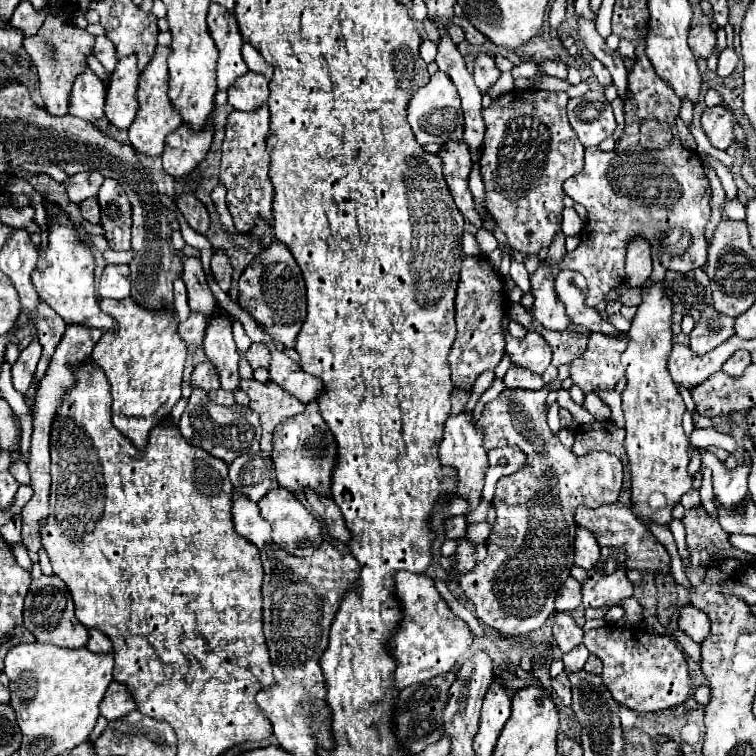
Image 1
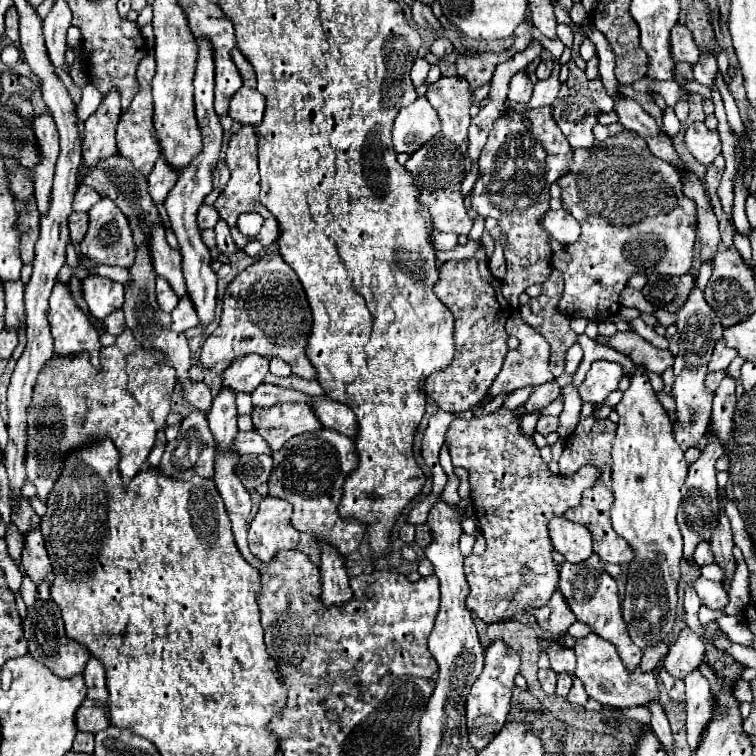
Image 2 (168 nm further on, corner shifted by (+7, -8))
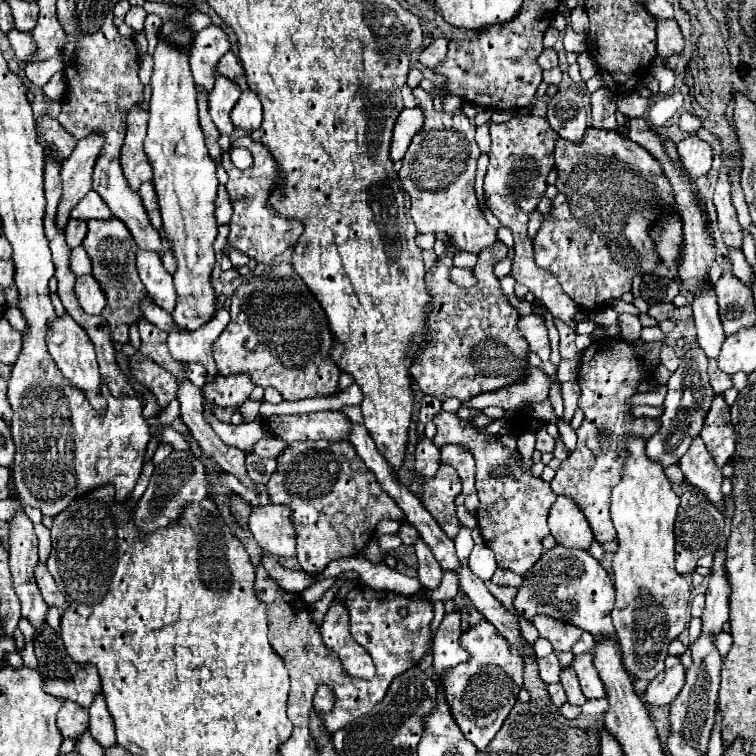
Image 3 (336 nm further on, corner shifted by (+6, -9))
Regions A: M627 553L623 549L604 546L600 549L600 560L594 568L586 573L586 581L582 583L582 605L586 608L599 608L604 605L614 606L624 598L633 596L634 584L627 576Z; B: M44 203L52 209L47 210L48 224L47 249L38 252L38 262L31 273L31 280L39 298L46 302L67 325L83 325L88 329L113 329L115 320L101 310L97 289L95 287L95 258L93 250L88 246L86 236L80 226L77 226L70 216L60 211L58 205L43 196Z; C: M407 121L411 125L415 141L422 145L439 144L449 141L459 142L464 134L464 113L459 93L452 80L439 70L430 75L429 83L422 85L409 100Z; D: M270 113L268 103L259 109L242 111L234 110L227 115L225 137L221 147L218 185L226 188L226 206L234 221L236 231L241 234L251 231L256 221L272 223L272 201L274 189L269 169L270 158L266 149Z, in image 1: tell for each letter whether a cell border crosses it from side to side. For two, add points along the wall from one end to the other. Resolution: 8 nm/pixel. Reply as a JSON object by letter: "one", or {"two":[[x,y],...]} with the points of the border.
{"A":"one","B":"one","C":"one","D":"one"}

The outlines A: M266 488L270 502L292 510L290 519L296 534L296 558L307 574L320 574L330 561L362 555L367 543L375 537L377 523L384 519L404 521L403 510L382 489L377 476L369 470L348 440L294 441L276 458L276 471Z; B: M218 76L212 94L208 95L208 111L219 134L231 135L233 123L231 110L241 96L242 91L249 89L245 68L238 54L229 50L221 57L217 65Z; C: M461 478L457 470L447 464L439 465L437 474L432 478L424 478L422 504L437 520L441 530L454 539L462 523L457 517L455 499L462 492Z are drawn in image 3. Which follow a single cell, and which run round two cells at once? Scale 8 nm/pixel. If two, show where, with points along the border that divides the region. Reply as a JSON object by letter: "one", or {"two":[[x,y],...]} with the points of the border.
{"A":"one","B":{"two":[[218,75],[222,74],[230,78],[242,90]]},"C":"one"}

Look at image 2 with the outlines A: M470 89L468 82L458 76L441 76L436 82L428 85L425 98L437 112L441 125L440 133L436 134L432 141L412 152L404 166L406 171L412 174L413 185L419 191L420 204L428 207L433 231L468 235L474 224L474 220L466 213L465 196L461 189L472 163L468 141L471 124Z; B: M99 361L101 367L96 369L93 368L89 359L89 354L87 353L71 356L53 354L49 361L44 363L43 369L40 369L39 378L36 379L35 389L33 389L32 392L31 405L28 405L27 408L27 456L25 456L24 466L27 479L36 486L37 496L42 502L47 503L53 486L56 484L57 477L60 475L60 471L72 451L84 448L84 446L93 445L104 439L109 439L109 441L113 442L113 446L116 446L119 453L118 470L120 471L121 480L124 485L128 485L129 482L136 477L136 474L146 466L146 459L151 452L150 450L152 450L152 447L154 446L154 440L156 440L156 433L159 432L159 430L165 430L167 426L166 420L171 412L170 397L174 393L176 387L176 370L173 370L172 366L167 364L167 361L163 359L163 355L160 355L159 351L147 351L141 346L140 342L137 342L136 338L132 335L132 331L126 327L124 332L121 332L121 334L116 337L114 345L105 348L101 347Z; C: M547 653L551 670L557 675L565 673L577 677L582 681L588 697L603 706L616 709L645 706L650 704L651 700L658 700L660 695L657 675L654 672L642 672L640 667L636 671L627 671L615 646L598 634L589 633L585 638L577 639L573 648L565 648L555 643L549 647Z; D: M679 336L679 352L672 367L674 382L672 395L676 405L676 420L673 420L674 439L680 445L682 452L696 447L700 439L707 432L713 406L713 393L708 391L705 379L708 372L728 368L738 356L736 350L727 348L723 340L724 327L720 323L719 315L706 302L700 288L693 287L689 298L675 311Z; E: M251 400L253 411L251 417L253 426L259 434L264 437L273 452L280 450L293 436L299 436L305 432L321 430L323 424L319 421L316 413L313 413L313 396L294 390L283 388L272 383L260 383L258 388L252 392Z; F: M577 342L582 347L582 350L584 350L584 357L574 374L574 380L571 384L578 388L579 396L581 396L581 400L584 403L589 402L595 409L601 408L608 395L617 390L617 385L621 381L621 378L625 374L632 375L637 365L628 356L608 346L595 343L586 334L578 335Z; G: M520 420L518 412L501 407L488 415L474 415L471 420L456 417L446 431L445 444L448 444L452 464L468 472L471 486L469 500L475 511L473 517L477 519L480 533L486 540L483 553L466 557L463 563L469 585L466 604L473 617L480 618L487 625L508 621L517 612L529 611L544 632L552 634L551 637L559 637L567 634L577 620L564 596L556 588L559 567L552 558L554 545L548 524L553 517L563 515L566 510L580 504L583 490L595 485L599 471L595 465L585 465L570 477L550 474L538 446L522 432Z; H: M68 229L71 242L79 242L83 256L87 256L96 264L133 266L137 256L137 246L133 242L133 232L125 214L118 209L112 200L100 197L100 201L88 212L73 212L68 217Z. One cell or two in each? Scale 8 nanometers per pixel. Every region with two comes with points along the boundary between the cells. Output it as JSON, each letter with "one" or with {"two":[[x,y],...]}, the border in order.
{"A":"one","B":"one","C":{"two":[[571,648],[576,661],[574,666],[575,676]]},"D":{"two":[[722,338],[720,337],[713,345],[707,364],[709,371]]},"E":{"two":[[309,404],[307,402],[283,401],[270,406],[253,407]]},"F":{"two":[[624,375],[621,366],[616,361],[598,359],[585,372],[583,380],[577,387]]},"G":{"two":[[556,591],[543,604],[531,607],[528,610]]},"H":{"two":[[87,212],[87,229],[80,242]]}}

